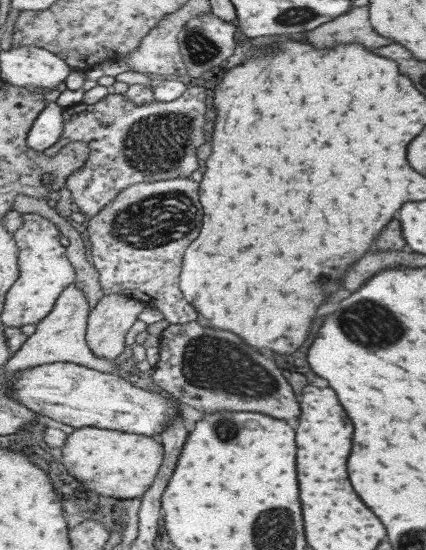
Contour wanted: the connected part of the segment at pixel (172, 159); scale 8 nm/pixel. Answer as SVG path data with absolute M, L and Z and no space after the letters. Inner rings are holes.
M202 82L190 85L185 94L173 102L155 100L144 105L133 102L123 93L110 91L97 103L81 103L67 110L63 137L45 153L52 157L73 142L89 144L88 162L67 178L67 188L80 212L90 218L114 202L120 192L130 186L189 178L201 168L197 150L207 144L207 100L209 90Z

